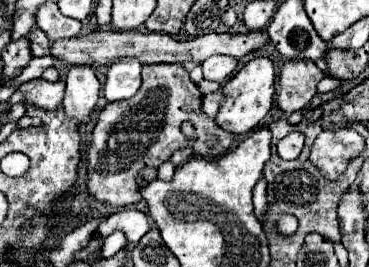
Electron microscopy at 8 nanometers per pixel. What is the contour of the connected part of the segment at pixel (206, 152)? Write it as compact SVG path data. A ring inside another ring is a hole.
M144 64L142 86L130 100L110 102L98 114L88 150L88 194L102 204L132 206L142 200L136 188L136 176L144 166L160 166L176 150L184 148L188 140L180 132L180 124L190 120L196 126L198 140L190 142L196 156L222 156L234 142L234 134L218 128L202 112L202 94L190 80L182 64ZM208 140L214 140L210 146Z

